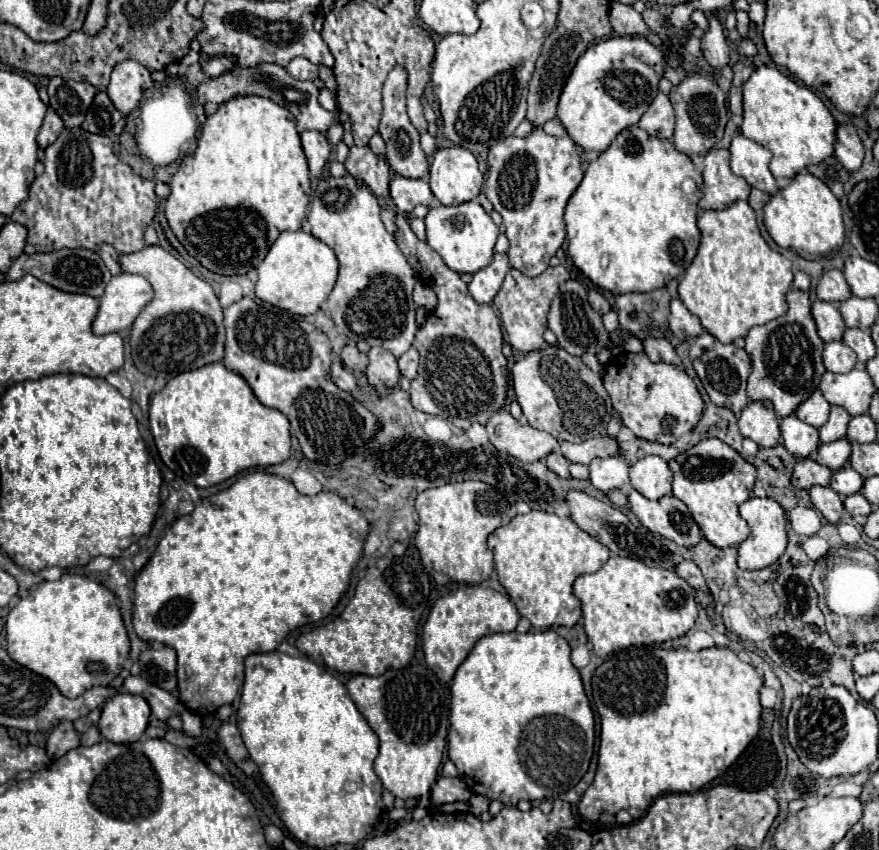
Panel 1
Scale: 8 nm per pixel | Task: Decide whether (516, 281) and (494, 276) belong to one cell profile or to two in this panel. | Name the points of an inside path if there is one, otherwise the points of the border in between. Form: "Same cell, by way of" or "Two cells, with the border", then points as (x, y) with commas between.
Two cells, with the border (491, 304), (498, 290), (502, 287), (504, 278), (511, 267)

